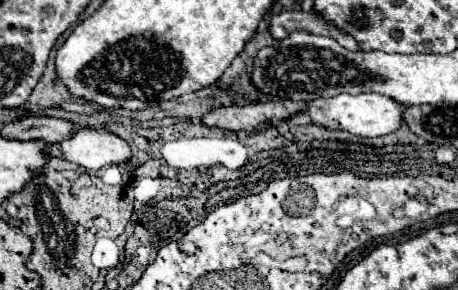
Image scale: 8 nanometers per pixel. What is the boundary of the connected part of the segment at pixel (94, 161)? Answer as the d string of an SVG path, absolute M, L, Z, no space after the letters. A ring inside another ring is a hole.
M84 127L70 139L58 143L66 161L82 165L88 171L98 171L104 165L126 165L132 159L130 145L118 135Z

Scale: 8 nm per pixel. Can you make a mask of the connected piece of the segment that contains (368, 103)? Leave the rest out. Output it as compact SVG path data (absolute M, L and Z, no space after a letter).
M360 93L360 95L336 95L336 97L328 97L328 99L314 99L308 103L308 107L304 111L300 111L302 115L310 117L312 125L324 127L324 129L344 129L352 135L358 137L380 137L380 135L388 135L392 131L396 131L402 125L402 111L404 105L394 103L394 99L386 97L386 95L378 95L378 93Z

